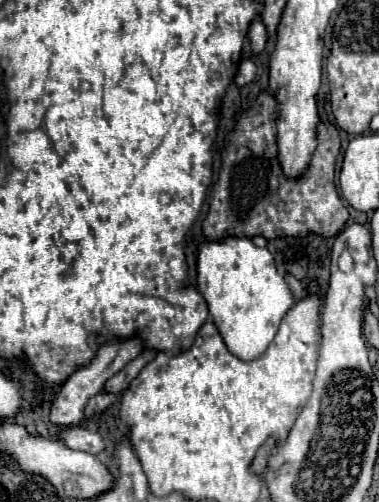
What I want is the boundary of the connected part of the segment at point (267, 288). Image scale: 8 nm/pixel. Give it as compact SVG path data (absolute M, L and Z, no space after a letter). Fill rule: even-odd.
M249 238L205 242L199 248L197 290L205 298L225 346L239 360L255 360L265 352L275 338L281 320L297 302L285 276L277 272L271 252L255 246Z

